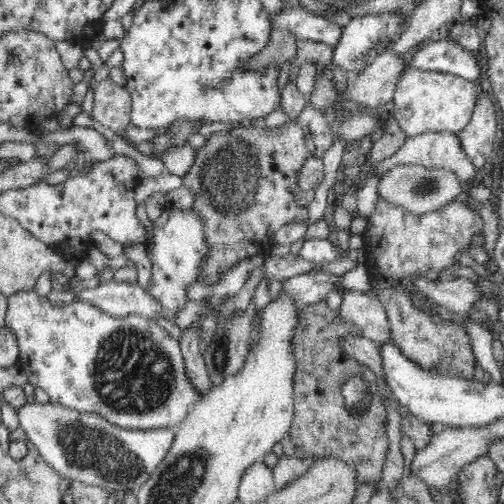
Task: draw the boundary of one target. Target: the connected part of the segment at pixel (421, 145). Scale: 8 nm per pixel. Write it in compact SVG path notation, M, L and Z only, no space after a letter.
M440 131L437 133L422 133L413 137L407 137L404 145L391 157L385 158L380 162L376 162L370 168L370 175L372 175L372 168L376 168L378 172L386 172L402 163L410 163L425 168L444 168L456 174L458 180L463 183L474 181L478 178L480 172L474 167L472 161L466 157L460 139L457 133L450 133L448 131Z

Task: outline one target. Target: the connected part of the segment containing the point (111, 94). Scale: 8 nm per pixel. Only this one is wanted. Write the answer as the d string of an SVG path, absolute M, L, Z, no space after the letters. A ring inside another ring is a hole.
M104 78L93 90L94 101L91 115L118 134L124 133L131 123L132 99L125 87L120 87Z

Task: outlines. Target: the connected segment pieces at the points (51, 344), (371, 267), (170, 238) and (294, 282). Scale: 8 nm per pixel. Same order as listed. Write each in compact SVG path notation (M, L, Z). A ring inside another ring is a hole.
M34 289L18 291L7 296L7 303L5 326L10 328L10 330L14 332L14 336L16 336L18 356L22 358L21 365L28 365L28 367L30 367L28 377L48 395L49 403L55 403L66 409L74 409L74 411L77 412L93 413L94 415L98 414L106 419L106 421L115 424L119 428L136 431L150 431L162 428L176 429L178 425L188 417L189 409L201 398L201 394L197 392L197 388L195 388L195 385L189 378L179 341L170 336L165 329L157 325L154 318L146 318L138 313L128 313L122 317L114 317L108 313L104 313L97 306L79 299L65 306L54 305L48 301L48 297L38 295Z
M379 196L375 209L367 218L363 232L366 246L361 255L361 261L367 266L371 290L388 313L392 344L427 372L431 370L458 376L471 382L476 382L481 376L466 329L461 324L416 308L411 302L411 294L418 291L413 283L418 275L436 281L442 269L458 264L455 256L468 250L472 236L482 230L483 220L477 206L465 199L457 199L438 210L416 215Z
M164 207L161 215L152 222L153 236L144 242L152 263L147 291L160 302L162 308L175 314L188 302L186 287L199 280L199 272L207 253L207 242L199 216L191 209Z
M324 271L310 272L284 279L282 290L292 295L297 302L310 305L322 302L322 300L326 301L328 292L340 286L340 282L342 282L340 276Z

